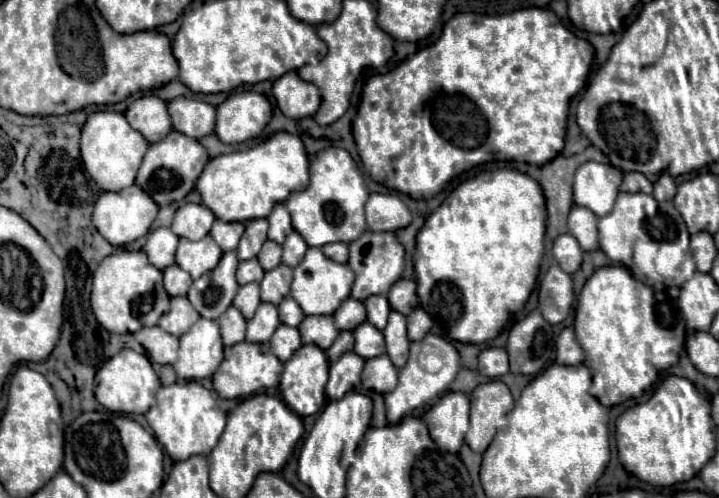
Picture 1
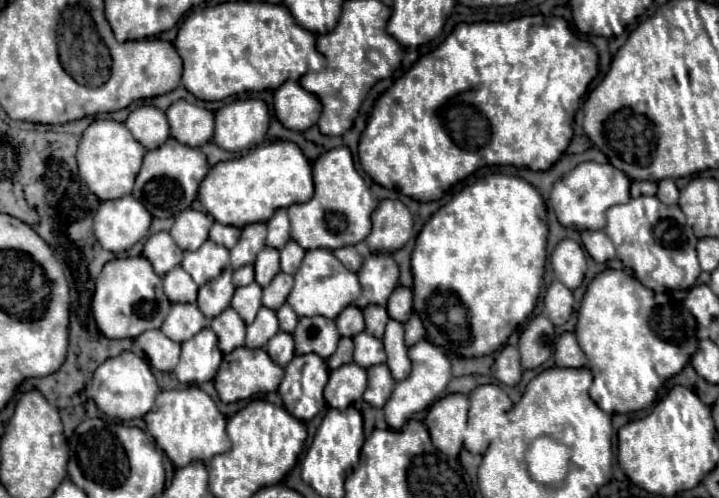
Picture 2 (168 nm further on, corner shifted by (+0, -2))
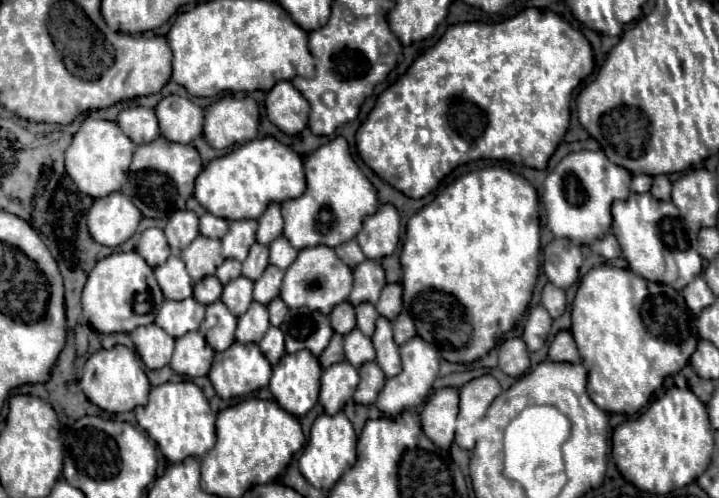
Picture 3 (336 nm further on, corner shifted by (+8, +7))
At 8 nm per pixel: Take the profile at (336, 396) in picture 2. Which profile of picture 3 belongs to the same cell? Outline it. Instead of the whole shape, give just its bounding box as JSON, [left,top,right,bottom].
[319,362,359,414]

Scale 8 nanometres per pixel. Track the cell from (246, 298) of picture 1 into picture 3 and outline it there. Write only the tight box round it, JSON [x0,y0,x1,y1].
[221,276,253,316]

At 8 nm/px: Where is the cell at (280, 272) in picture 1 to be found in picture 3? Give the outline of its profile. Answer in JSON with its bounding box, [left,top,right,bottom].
[253,266,283,304]

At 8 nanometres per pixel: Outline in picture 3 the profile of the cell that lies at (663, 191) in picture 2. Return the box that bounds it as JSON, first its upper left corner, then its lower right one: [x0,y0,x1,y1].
[651,176,671,200]

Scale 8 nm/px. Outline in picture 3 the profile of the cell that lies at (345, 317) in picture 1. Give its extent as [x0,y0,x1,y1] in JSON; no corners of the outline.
[329,302,355,334]

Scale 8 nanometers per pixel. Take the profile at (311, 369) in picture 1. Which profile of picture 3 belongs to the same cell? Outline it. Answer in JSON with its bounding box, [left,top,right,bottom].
[269,350,321,418]

